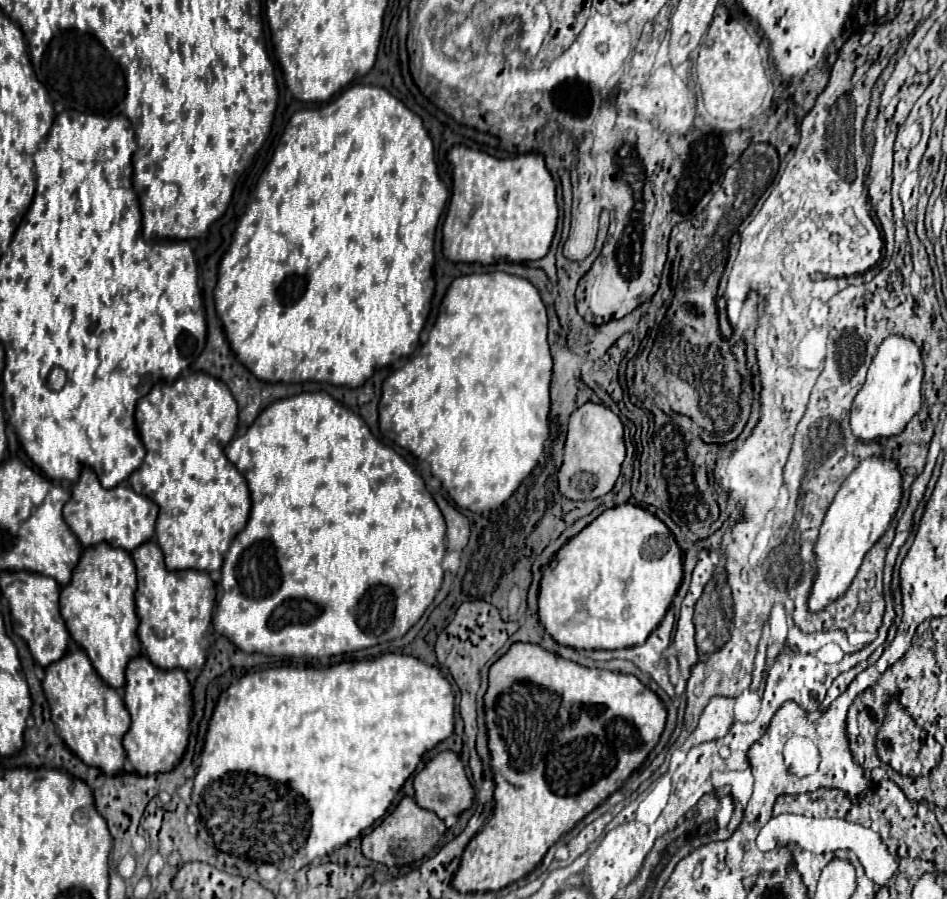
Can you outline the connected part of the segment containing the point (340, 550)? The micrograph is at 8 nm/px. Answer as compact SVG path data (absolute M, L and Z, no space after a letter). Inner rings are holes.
M304 392L292 398L276 400L272 402L248 428L248 432L236 440L232 440L224 448L228 460L236 464L240 472L244 472L244 478L250 488L252 498L252 510L246 528L234 538L230 550L224 556L222 566L222 596L218 600L216 612L214 612L214 630L230 638L240 650L244 652L260 652L266 656L281 657L296 664L308 664L313 658L322 656L336 656L346 654L362 648L370 648L382 642L398 640L402 638L426 612L426 608L432 604L436 592L442 586L444 570L442 570L442 556L446 552L444 534L446 524L444 518L426 490L426 484L414 467L409 464L398 452L379 441L366 422L330 398L326 392Z

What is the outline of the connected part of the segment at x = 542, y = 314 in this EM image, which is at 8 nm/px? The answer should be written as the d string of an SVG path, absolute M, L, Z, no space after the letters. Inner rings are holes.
M494 272L494 274L470 274L470 276L460 276L452 282L448 288L438 320L434 328L430 330L428 344L422 344L420 350L416 352L414 358L410 358L400 370L390 374L384 384L382 384L382 400L380 400L380 432L396 442L398 446L410 450L416 454L420 460L430 462L431 467L421 469L421 476L425 482L430 483L432 478L438 478L442 486L446 488L448 496L456 502L456 506L472 510L472 512L486 512L486 510L496 510L522 486L524 478L534 470L538 460L544 454L546 442L550 438L550 428L548 428L548 414L550 414L550 380L552 380L552 356L548 348L548 320L546 320L546 306L538 294L538 290L524 278L518 278L514 274L506 272Z

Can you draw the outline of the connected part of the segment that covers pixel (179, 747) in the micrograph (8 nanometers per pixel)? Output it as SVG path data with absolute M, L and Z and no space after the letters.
M136 656L126 668L124 702L132 716L132 726L124 736L130 766L138 774L164 774L174 770L188 746L190 718L194 708L192 684L184 670L160 670L146 656Z

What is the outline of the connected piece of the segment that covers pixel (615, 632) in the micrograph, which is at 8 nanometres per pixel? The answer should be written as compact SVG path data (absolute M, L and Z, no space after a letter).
M622 504L616 508L610 508L606 512L602 512L592 524L588 524L580 534L576 534L566 546L562 546L558 550L558 554L554 556L554 560L544 568L542 572L542 582L540 582L540 596L538 596L538 616L540 616L540 624L544 626L544 630L562 646L570 646L576 650L618 650L618 648L626 648L626 646L638 646L638 642L646 642L646 638L650 636L650 630L654 630L654 626L658 626L658 622L662 622L662 614L666 614L666 610L670 608L676 590L680 586L684 578L684 566L682 566L682 550L676 544L674 534L668 530L668 526L664 522L660 522L654 514L646 512L640 506L634 504Z

